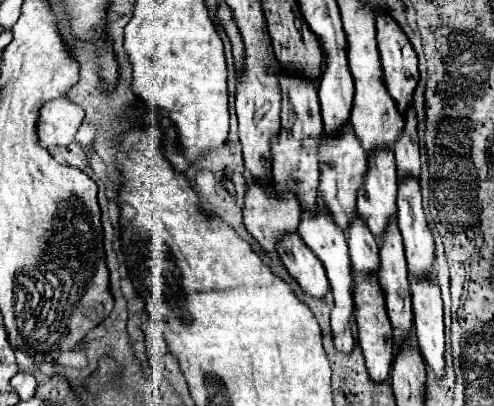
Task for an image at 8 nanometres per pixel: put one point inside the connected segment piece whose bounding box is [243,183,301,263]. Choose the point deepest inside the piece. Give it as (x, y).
(268, 219)

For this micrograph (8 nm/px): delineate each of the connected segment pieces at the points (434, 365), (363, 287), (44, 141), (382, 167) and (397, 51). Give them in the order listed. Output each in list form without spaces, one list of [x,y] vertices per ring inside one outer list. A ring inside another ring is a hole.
[[[411,277],[411,291],[413,291],[413,323],[419,351],[435,381],[443,381],[445,331],[439,287],[433,281],[415,281],[415,277]]]
[[[375,277],[355,279],[355,307],[357,307],[357,337],[365,357],[367,373],[371,381],[387,381],[395,359],[395,351],[391,345],[391,323],[387,321],[387,313],[383,307],[383,291],[375,281]],[[379,301],[381,301],[381,307],[379,307]]]
[[[53,99],[41,107],[35,135],[41,147],[69,145],[85,117],[85,111],[69,99]]]
[[[393,153],[371,157],[375,169],[367,169],[363,189],[357,197],[357,213],[375,237],[383,237],[387,225],[397,213],[397,173]]]
[[[385,13],[377,15],[377,45],[381,53],[385,87],[395,99],[399,113],[405,115],[405,111],[413,103],[413,91],[417,87],[417,53],[413,51],[409,39],[403,35],[397,23]],[[405,71],[411,77],[405,77]]]

